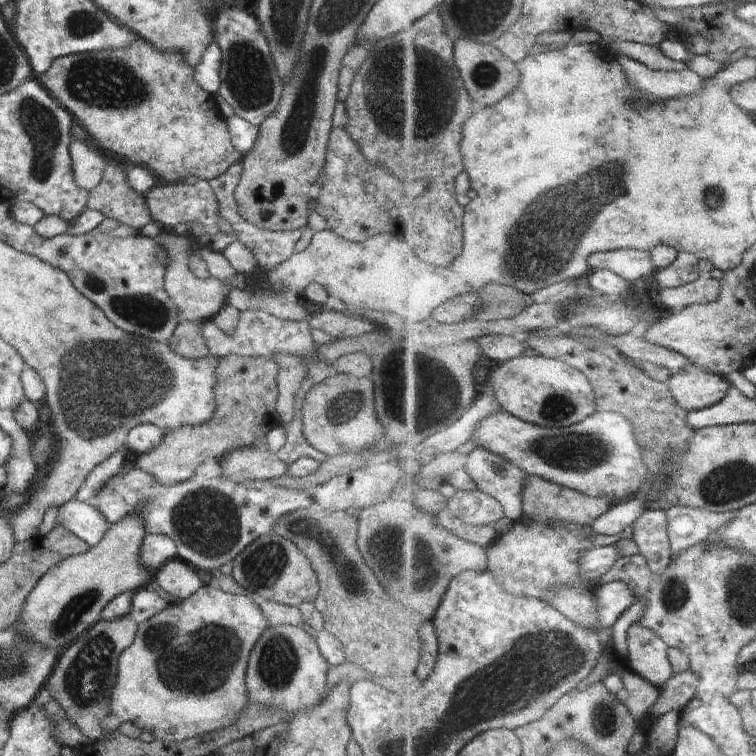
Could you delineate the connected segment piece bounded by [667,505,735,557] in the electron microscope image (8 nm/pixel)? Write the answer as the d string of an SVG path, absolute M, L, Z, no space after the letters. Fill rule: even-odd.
M676 505L670 508L669 514L669 535L672 541L675 556L680 556L684 551L700 543L706 543L714 532L726 526L732 519L733 513L715 513L706 509Z

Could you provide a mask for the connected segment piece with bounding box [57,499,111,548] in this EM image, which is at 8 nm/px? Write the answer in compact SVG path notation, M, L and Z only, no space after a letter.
M72 499L60 505L57 515L58 526L62 526L94 548L108 532L110 523L92 503L79 503Z

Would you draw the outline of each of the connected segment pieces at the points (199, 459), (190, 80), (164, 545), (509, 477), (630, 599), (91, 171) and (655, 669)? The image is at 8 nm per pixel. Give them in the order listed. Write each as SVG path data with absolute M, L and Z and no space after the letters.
M228 354L219 356L217 361L213 386L216 408L212 419L201 425L184 425L165 431L156 448L131 457L136 468L147 472L164 486L190 480L195 475L196 468L208 458L219 462L222 456L234 449L255 446L259 437L265 436L273 426L282 424L276 410L279 364L273 358Z
M138 37L125 47L104 49L93 53L58 57L51 67L34 78L67 110L96 142L124 158L124 163L142 165L163 183L184 182L188 176L209 181L224 174L233 164L243 159L232 143L226 124L215 98L196 82L195 68L184 61L178 51L161 51L152 43Z
M146 534L139 548L139 562L142 567L157 571L164 563L177 557L174 541L166 535Z
M480 446L470 454L467 471L482 490L494 494L514 520L524 516L524 486L530 474L512 460Z
M613 582L602 584L597 590L596 602L598 602L605 629L611 629L620 616L637 602L637 594L626 582Z
M78 139L69 143L69 155L76 185L91 191L103 177L104 158Z
M634 623L628 630L627 664L640 676L662 687L676 675L668 656L668 644L650 627Z

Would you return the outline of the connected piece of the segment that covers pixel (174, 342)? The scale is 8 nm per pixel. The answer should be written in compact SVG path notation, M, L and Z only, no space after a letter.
M196 321L180 322L168 340L171 349L189 359L198 360L210 357L210 350L202 335L201 324L201 322L197 323Z

